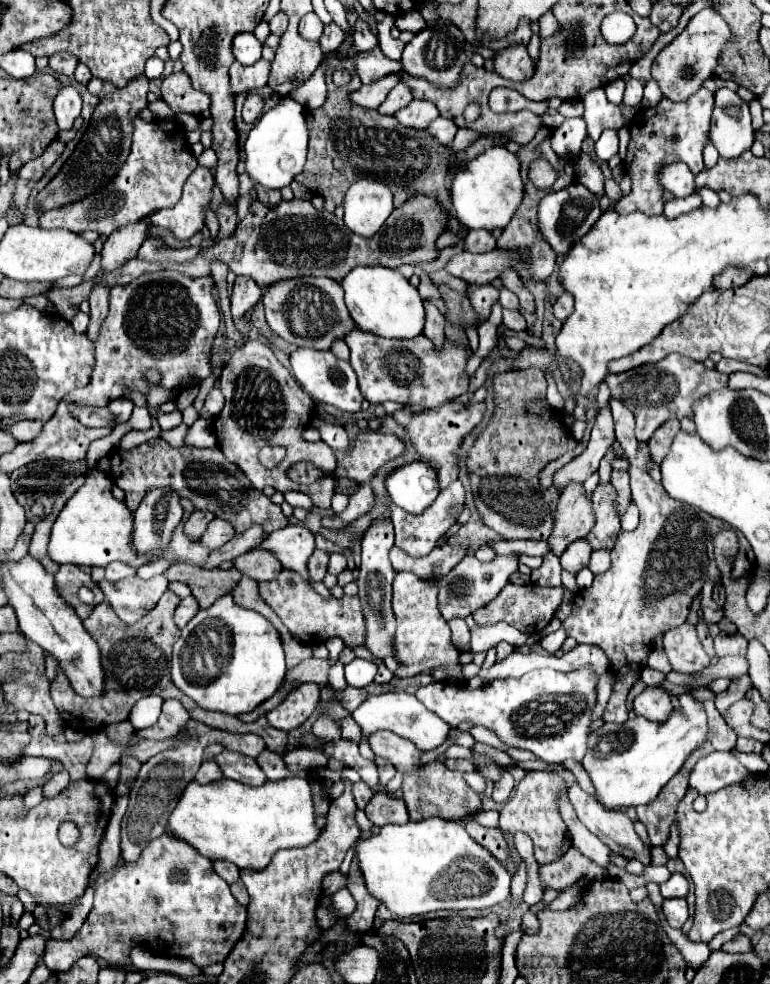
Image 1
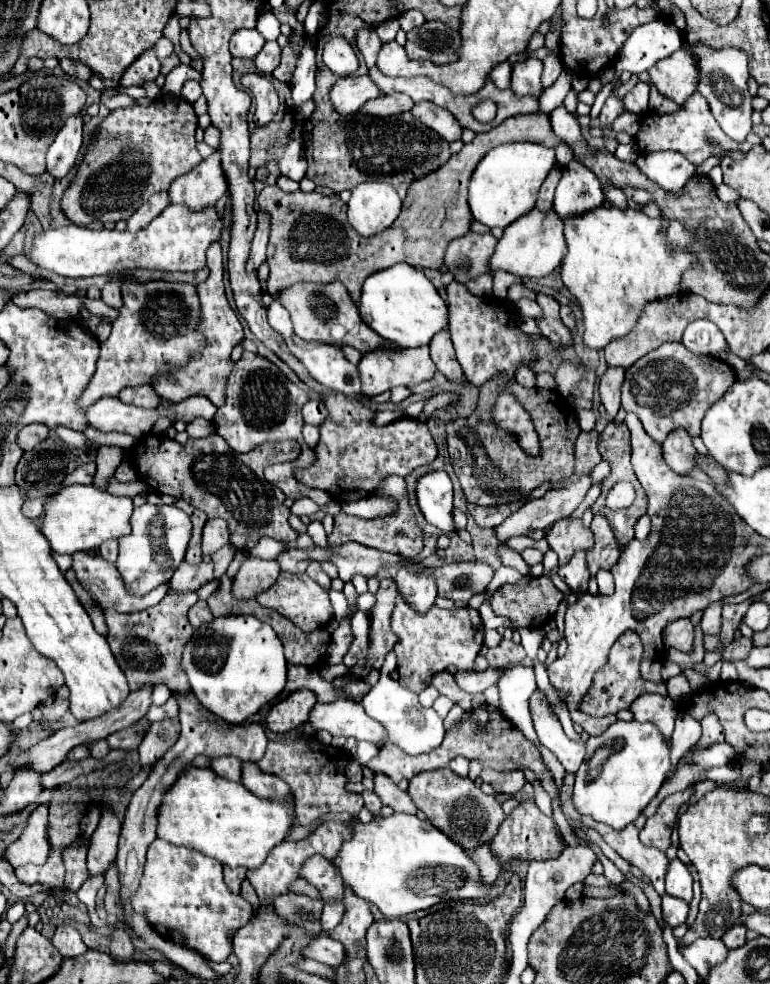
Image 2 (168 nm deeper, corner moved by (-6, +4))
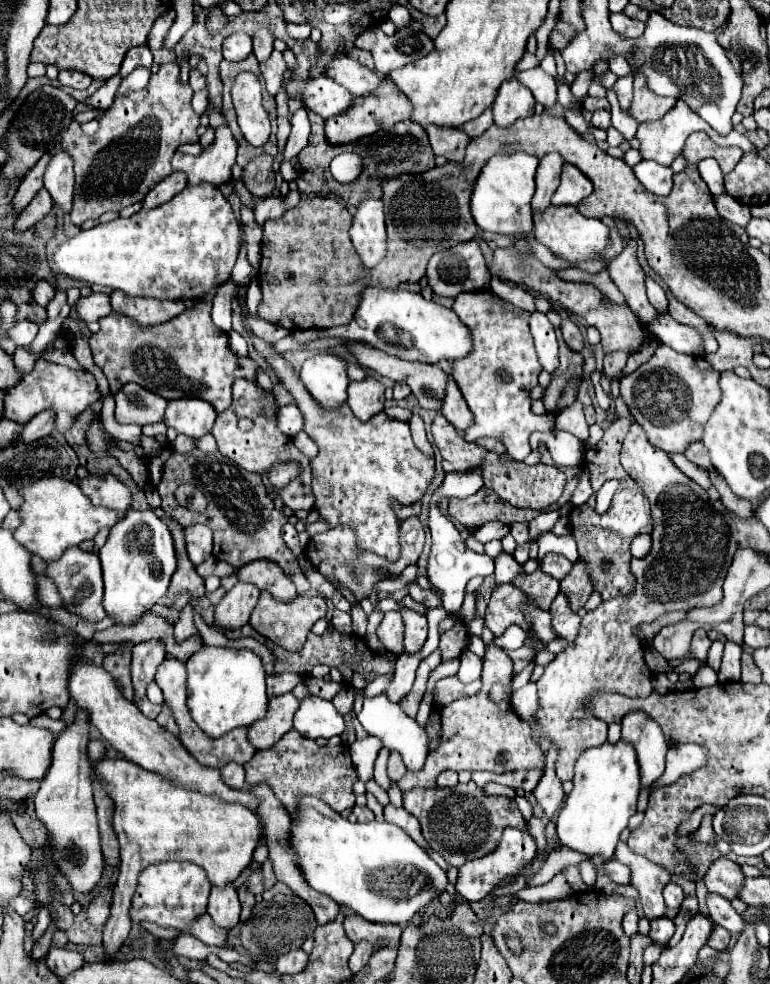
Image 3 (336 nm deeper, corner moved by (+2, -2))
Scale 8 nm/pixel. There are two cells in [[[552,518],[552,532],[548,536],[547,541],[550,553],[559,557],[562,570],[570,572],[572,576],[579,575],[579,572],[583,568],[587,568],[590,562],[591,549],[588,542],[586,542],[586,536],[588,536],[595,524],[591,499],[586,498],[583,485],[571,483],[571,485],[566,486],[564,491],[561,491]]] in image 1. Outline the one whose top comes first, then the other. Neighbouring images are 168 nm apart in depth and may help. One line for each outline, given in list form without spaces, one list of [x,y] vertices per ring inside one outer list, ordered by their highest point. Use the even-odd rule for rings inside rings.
[[[571,483],[561,491],[552,518],[552,532],[547,543],[550,553],[560,557],[572,542],[586,539],[595,524],[591,499],[586,498],[583,485]]]
[[[586,539],[572,542],[559,557],[562,570],[570,572],[572,576],[579,575],[583,568],[587,568],[590,562],[591,549]]]

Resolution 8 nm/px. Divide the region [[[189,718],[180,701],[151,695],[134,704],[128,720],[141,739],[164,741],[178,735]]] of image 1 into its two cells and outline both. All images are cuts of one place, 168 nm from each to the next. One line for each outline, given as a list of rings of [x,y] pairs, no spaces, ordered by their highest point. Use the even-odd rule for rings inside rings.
[[[151,695],[140,699],[134,704],[129,714],[128,720],[135,730],[142,730],[148,727],[154,727],[157,718],[161,714],[163,698],[158,695]]]
[[[176,699],[163,700],[161,714],[154,723],[154,727],[135,730],[135,733],[141,739],[164,741],[178,735],[189,718],[191,718],[190,714],[180,701]]]

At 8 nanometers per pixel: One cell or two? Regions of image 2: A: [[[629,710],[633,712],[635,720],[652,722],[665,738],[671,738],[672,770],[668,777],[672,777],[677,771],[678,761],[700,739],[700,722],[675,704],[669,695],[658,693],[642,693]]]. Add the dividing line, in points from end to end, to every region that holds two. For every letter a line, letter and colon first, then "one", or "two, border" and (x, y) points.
A: two, border (680, 707), (676, 714), (671, 737)

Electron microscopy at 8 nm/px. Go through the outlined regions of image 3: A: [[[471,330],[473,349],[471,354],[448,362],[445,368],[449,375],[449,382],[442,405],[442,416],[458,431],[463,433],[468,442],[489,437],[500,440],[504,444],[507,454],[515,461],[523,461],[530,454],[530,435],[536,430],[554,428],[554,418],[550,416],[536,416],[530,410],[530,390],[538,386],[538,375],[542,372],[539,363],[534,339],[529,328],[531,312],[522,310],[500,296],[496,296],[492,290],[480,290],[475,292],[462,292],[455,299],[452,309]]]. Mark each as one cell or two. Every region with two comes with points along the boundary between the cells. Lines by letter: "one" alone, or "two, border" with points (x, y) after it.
A: two, border (449, 377), (456, 384), (473, 417), (473, 423), (464, 433)

